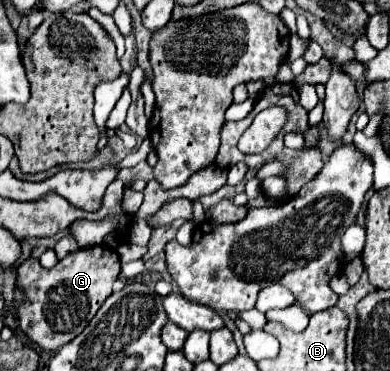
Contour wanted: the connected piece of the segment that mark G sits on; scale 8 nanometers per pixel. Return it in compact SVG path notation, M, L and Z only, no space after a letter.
M100 244L94 248L82 248L76 250L72 254L68 254L66 258L62 258L54 268L42 268L38 258L28 258L18 266L18 286L26 292L26 302L22 306L18 306L18 320L20 320L20 328L44 350L58 350L64 344L68 344L70 340L74 340L84 328L86 324L94 318L94 314L98 312L98 308L102 306L102 302L112 294L112 286L116 282L120 274L120 258L116 254L116 250Z

